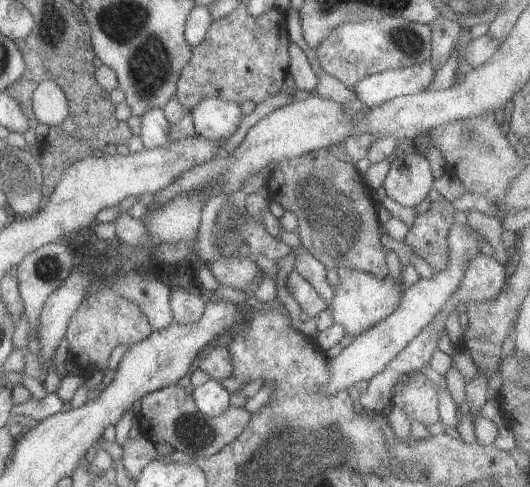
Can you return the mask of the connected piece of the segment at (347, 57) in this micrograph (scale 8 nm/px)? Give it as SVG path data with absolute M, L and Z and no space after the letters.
M383 16L375 21L348 18L329 28L326 38L313 49L322 72L352 89L362 77L372 73L426 62L431 51L430 28L427 24L410 22L399 16Z

